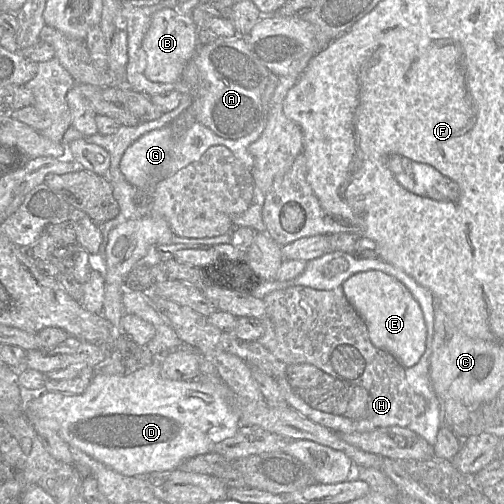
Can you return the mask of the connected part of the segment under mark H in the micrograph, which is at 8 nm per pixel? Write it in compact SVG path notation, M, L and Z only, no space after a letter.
M293 286L282 290L275 290L263 298L267 317L275 329L275 347L271 351L274 361L274 379L279 384L286 403L307 419L320 424L335 433L363 433L388 426L407 427L416 417L426 410L426 400L417 394L408 384L404 367L388 352L375 347L368 335L367 327L362 317L346 299L342 287L332 290L316 290L306 286Z

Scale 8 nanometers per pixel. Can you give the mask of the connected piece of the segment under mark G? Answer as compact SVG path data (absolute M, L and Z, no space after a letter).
M270 72L261 97L262 113L260 122L246 136L239 139L226 139L218 136L203 124L195 122L182 136L175 137L171 125L166 125L142 135L125 150L120 162L120 170L125 179L134 187L143 187L146 183L160 183L190 163L198 161L209 147L217 145L227 147L246 169L252 170L254 157L249 153L248 148L251 143L261 136L265 129L270 101L278 82L279 77Z

